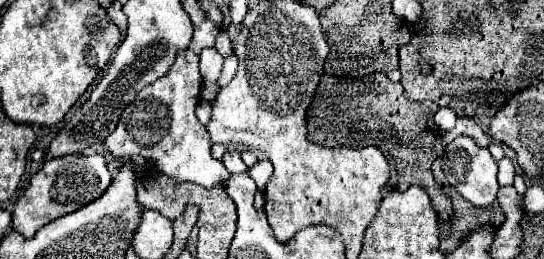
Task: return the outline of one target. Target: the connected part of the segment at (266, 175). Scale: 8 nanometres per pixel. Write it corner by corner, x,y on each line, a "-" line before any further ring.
262,159
262,161
258,161
254,167
250,167
248,175
256,181
258,189
260,189
260,191
264,191
266,183
268,183
268,181
270,181
270,177
272,177
272,163
270,163
268,159

